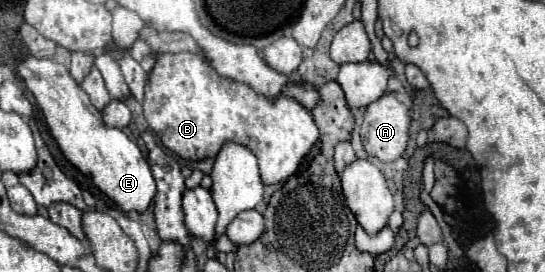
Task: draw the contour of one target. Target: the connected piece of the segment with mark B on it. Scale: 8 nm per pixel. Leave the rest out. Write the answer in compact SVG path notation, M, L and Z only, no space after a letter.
M192 52L162 54L156 60L156 66L146 86L146 102L142 104L148 126L160 136L162 144L172 152L176 152L178 156L186 160L202 160L208 156L214 158L224 142L246 144L258 156L264 184L280 184L288 180L298 170L302 158L310 152L310 148L318 140L316 122L300 102L290 98L266 98L262 94L256 94L248 84L220 76L208 64L206 58Z

